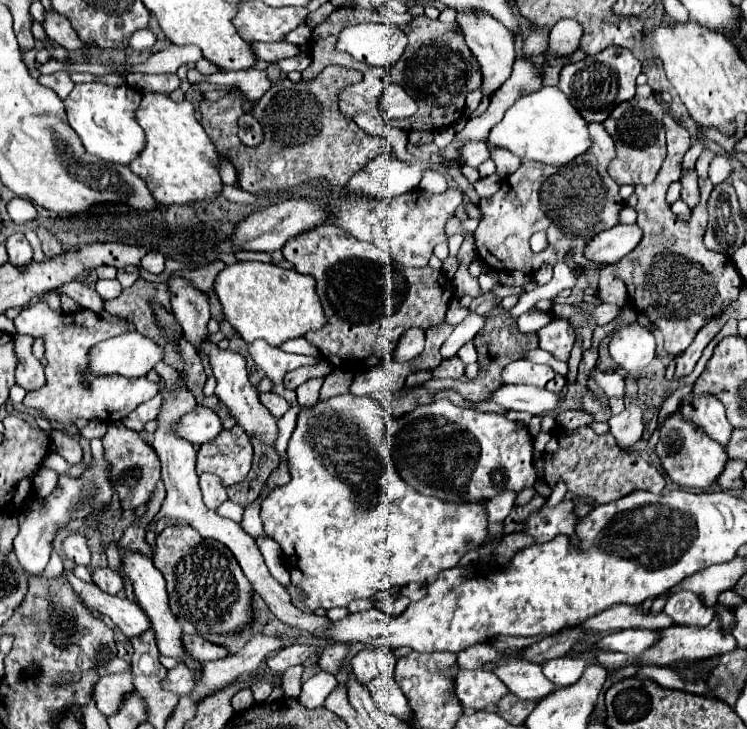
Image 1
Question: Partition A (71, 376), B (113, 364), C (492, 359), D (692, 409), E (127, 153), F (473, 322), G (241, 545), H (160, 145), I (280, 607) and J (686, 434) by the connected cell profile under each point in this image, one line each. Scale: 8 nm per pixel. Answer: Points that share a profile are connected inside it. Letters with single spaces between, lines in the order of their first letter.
A
B
C
D
E
F
G I
H
J

